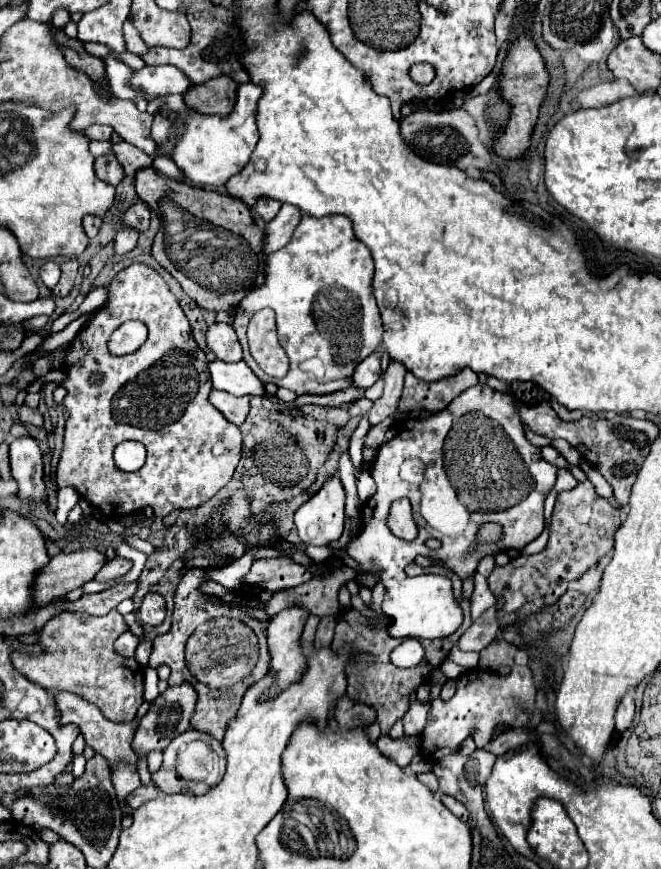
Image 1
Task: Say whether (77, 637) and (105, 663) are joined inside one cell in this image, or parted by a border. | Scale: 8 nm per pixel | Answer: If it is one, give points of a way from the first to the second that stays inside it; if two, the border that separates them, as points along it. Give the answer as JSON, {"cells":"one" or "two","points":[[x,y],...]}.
{"cells":"one","points":[[90,657]]}

